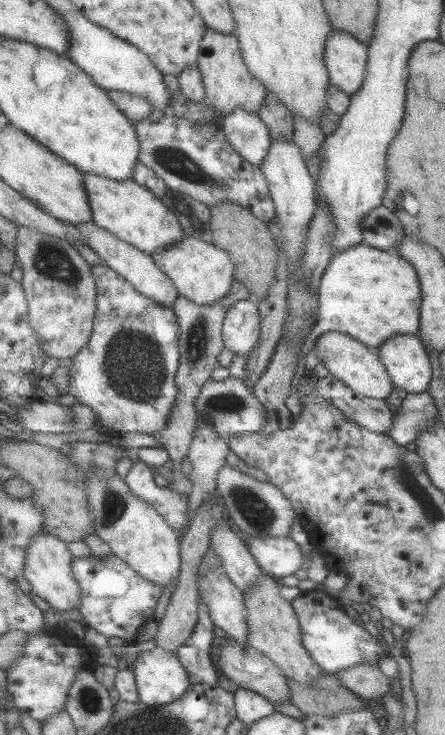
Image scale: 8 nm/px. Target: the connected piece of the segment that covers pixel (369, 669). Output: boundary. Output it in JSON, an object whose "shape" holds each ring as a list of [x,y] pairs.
{"shape":[[[360,664],[342,670],[336,676],[344,681],[346,687],[350,687],[354,692],[368,699],[384,699],[388,694],[388,678],[381,665]]]}

